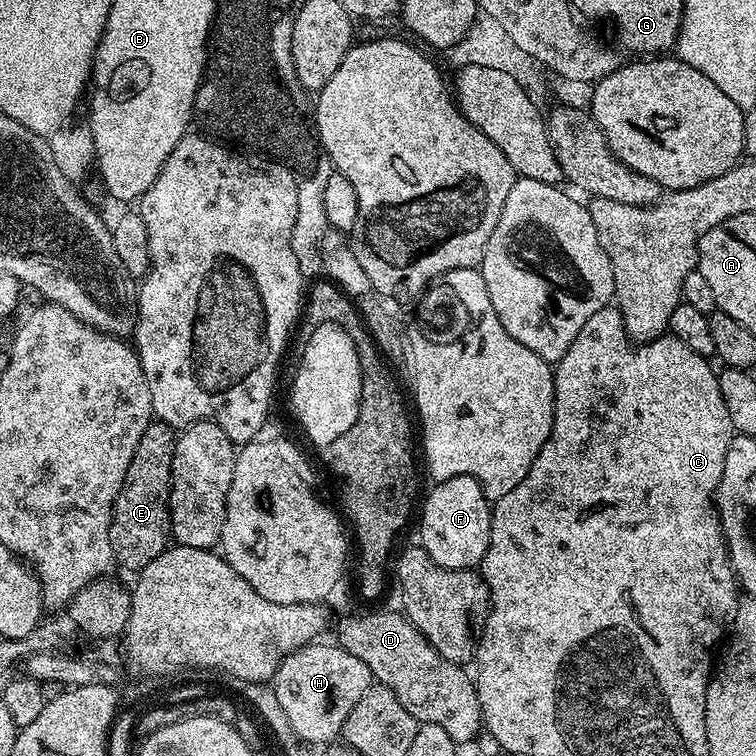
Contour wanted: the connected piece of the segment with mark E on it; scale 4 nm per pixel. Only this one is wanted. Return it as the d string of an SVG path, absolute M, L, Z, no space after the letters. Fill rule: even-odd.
M153 422L146 426L146 430L142 430L138 450L134 450L134 458L130 458L130 470L126 470L122 490L118 490L118 498L112 507L112 559L131 574L139 574L170 544L172 523L168 495L172 485L172 459L177 435L177 429L163 422Z

